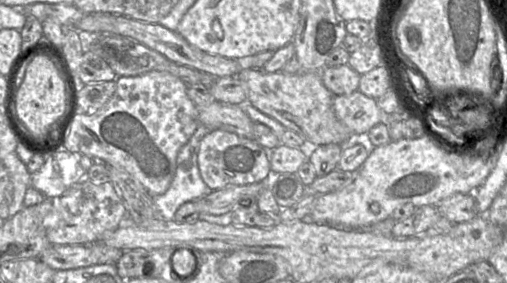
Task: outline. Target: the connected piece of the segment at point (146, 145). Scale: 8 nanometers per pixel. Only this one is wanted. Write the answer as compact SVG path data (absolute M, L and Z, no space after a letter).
M151 71L138 76L120 76L116 78L115 83L114 94L99 110L91 115L75 115L62 149L96 157L123 169L152 195L161 195L169 188L175 175L179 150L199 126L197 107L187 96L186 83L167 72Z

